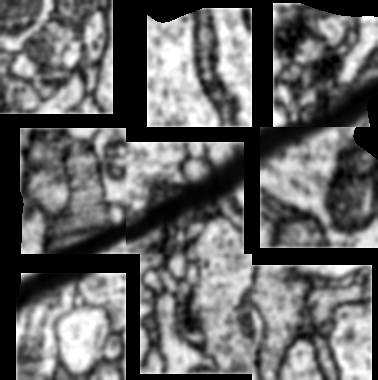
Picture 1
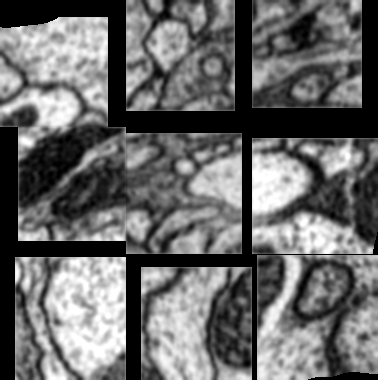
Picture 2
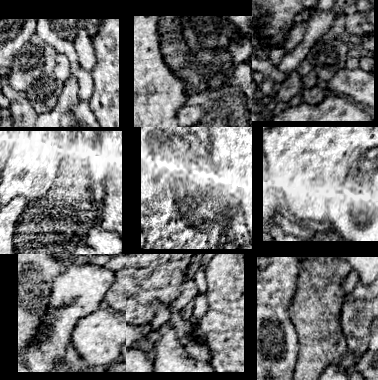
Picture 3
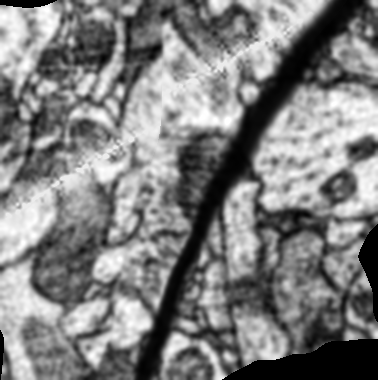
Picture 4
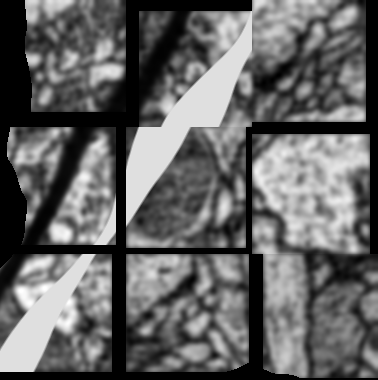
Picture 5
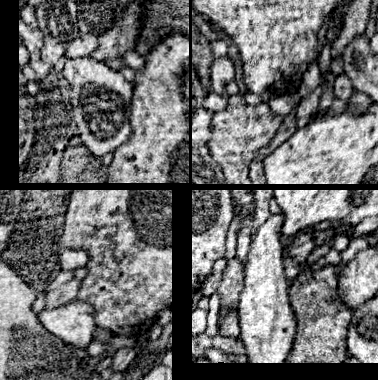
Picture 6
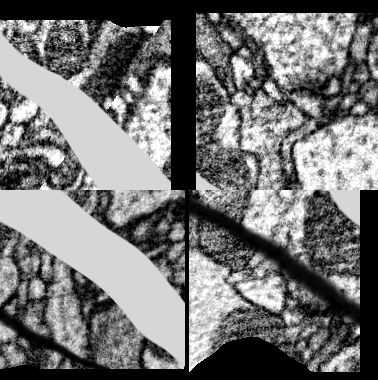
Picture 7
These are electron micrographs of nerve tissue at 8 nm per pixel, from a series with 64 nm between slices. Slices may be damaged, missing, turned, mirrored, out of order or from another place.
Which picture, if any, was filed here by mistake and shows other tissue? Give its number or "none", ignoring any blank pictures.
2

